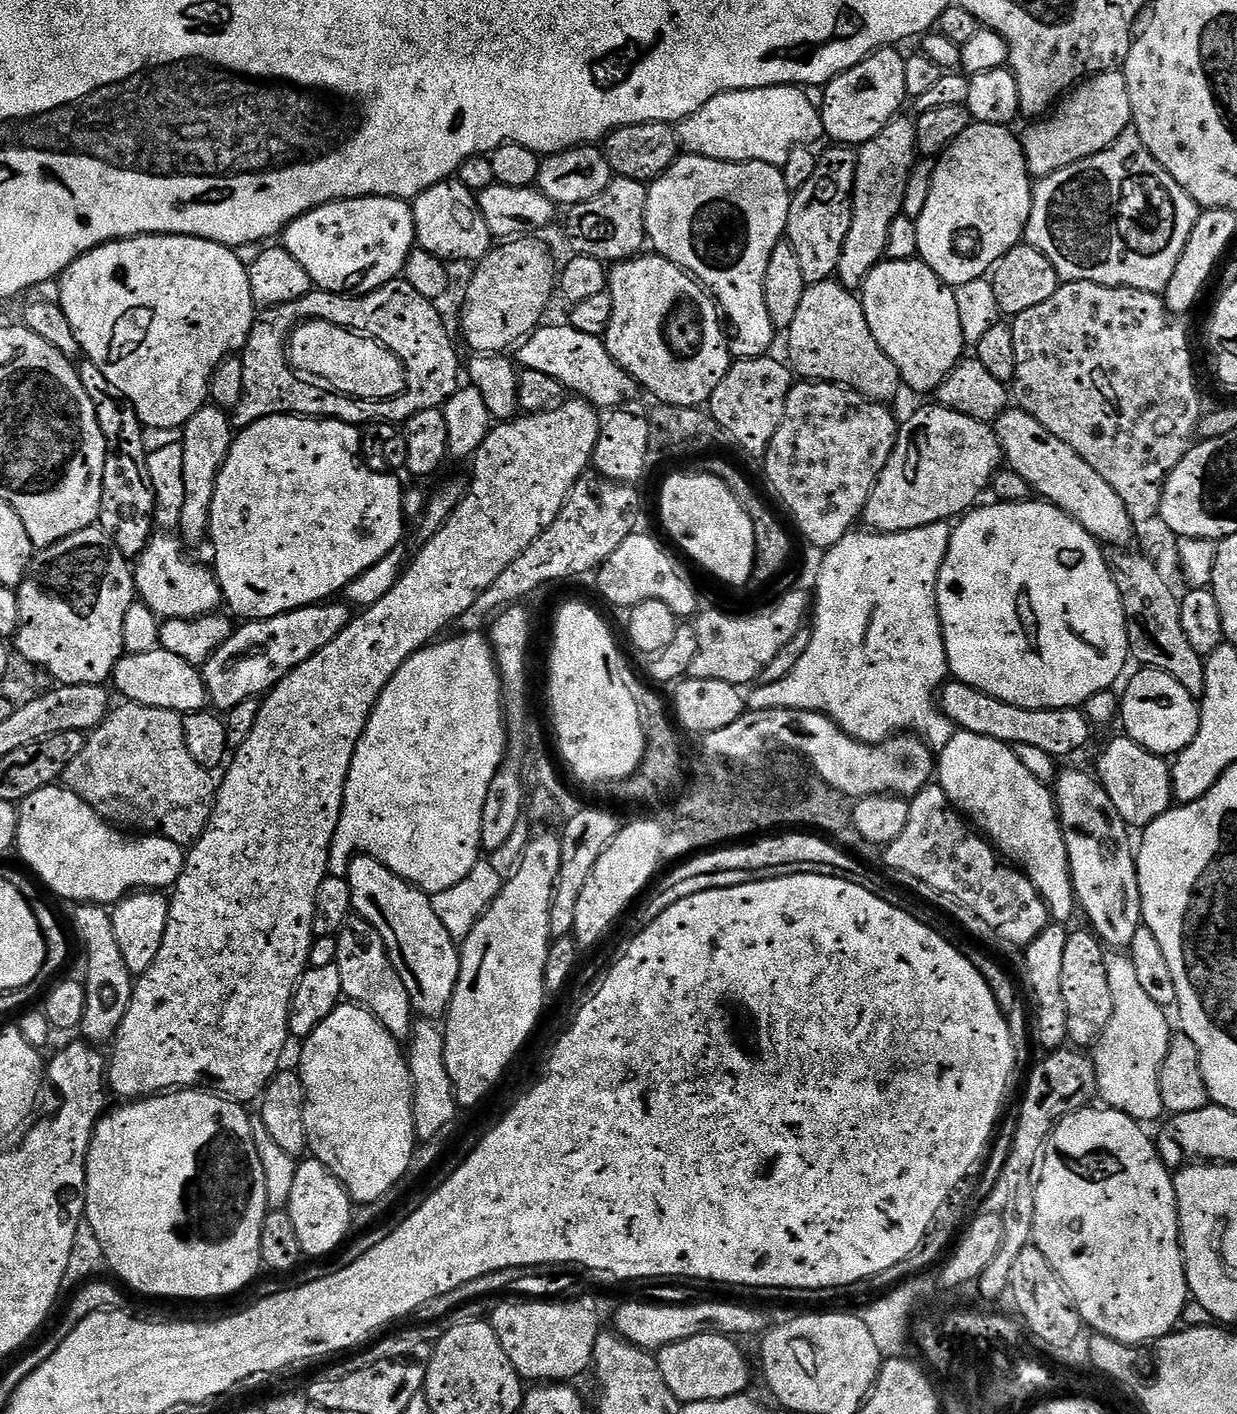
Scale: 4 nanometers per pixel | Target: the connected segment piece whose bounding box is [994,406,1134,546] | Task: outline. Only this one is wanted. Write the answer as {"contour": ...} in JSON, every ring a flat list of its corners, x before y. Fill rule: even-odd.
{"contour":[[1018,406,1009,407,995,420,996,437,1007,467,1016,471,1028,483,1029,488,1039,499,1060,508,1070,518,1074,518,1090,533,1097,542,1104,546,1131,545,1134,525,1128,517,1122,498,1094,470,1094,466,1082,462,1062,438,1054,438,1042,422,1026,414]]}

